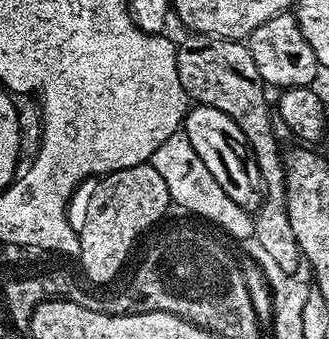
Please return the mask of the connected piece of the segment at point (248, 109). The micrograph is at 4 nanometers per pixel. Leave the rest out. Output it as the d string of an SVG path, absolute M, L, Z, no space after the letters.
M203 35L197 36L195 40L196 46L193 49L180 47L176 50L178 79L184 92L195 104L209 105L222 111L222 115L230 115L230 119L238 123L238 131L246 135L254 151L254 159L258 163L258 171L262 171L264 180L264 203L255 210L252 235L258 248L266 251L270 259L274 259L276 268L291 275L301 268L302 254L294 239L294 230L290 228L284 185L284 158L280 145L276 142L277 126L270 112L270 97L268 101L267 95L264 94L265 83L258 75L258 67L254 67L254 55L250 55L244 41L228 41L224 37Z

